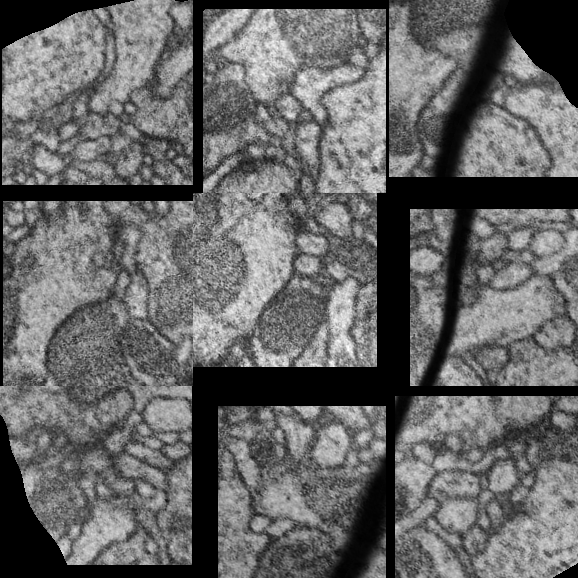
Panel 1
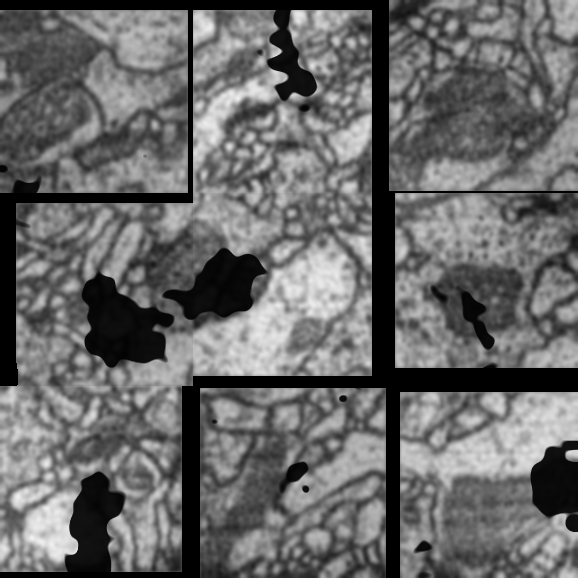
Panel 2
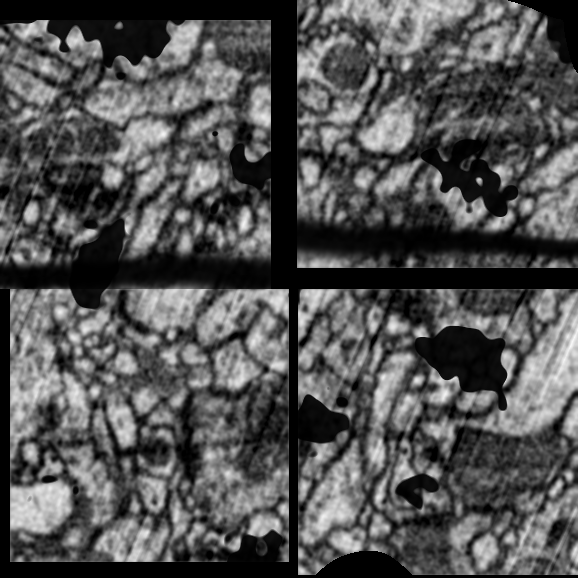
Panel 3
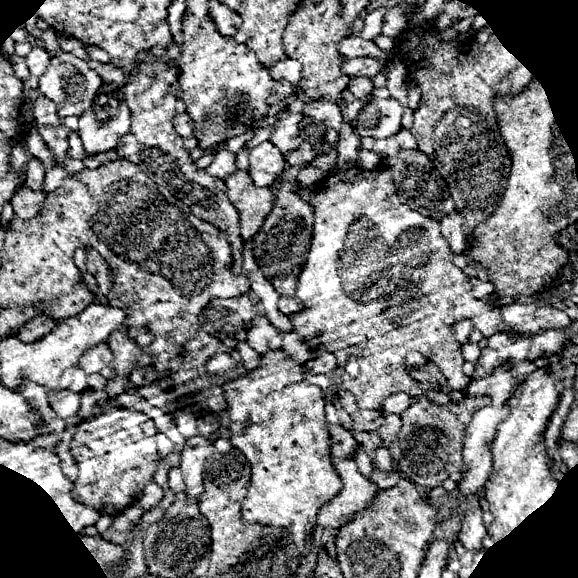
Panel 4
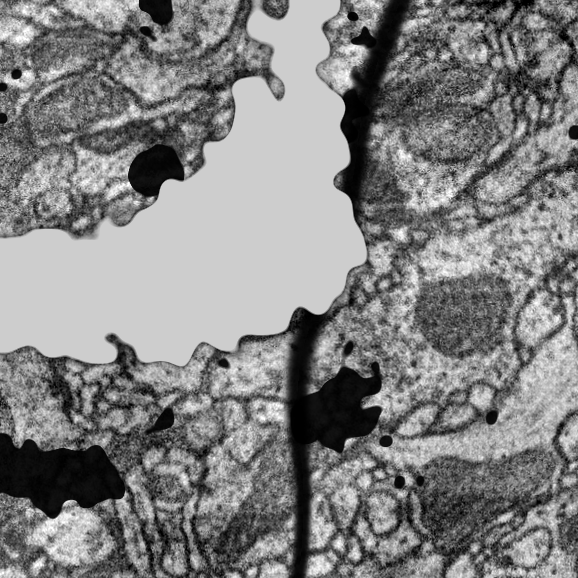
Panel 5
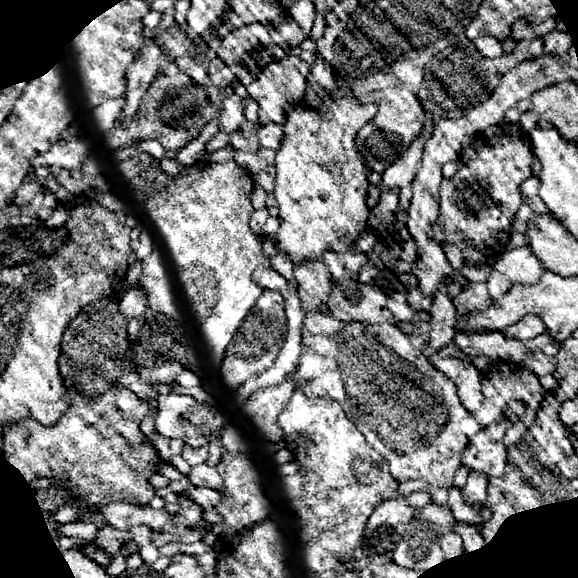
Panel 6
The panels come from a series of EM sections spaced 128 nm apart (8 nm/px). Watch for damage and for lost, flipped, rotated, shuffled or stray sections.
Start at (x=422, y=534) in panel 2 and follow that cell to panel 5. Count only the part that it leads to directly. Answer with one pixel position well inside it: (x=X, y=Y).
(x=387, y=549)

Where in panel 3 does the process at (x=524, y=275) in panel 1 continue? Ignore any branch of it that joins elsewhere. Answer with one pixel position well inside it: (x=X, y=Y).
(x=409, y=408)

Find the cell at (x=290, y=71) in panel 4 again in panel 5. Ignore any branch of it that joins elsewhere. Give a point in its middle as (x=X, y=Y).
(x=169, y=485)

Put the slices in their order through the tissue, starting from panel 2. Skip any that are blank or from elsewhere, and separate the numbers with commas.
2, 5, 3, 6, 4, 1

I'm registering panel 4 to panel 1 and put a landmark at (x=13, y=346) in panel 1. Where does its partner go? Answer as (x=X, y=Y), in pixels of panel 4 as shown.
(x=547, y=159)

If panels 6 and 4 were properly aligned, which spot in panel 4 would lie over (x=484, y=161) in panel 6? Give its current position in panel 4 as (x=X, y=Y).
(x=129, y=479)

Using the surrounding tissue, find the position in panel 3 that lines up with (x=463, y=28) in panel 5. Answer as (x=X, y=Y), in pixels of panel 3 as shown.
(x=496, y=30)

